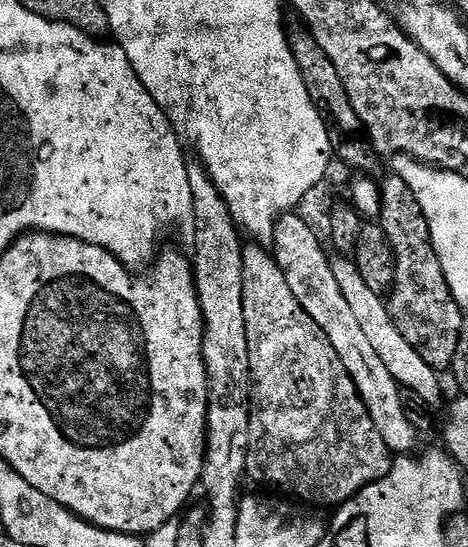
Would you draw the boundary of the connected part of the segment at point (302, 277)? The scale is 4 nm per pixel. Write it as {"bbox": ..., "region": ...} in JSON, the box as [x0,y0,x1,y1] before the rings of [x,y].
{"bbox":[273,211,419,454],"region":[[[288,211],[280,217],[275,225],[273,246],[275,262],[281,267],[286,281],[289,282],[289,287],[293,290],[293,295],[297,295],[297,303],[301,303],[301,307],[305,307],[309,319],[313,319],[313,323],[317,323],[317,327],[321,327],[325,331],[329,343],[333,343],[333,351],[337,351],[341,363],[345,363],[345,371],[349,371],[373,423],[377,423],[377,431],[381,431],[381,439],[385,439],[392,454],[410,454],[414,450],[411,448],[419,441],[419,433],[415,430],[417,428],[416,422],[409,419],[403,406],[404,390],[395,382],[393,375],[389,375],[385,363],[381,363],[377,351],[369,344],[369,338],[363,334],[360,325],[357,324],[357,318],[353,316],[353,310],[349,308],[349,302],[345,299],[345,295],[341,295],[341,287],[337,287],[337,278],[333,275],[329,253],[323,250],[323,245],[319,242],[318,235],[311,230],[310,223],[305,218],[298,217],[297,214],[298,212]]]}

